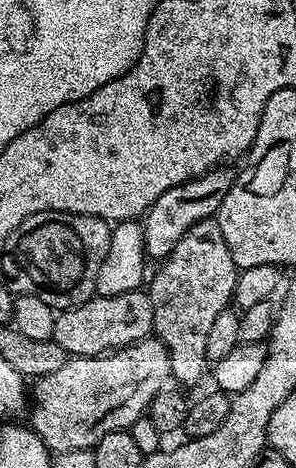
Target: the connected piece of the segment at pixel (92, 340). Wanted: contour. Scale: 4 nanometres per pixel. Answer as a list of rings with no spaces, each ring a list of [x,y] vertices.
[[[139,291],[124,295],[108,295],[107,297],[96,295],[91,301],[86,301],[82,305],[61,310],[54,318],[54,336],[52,339],[60,347],[64,347],[64,351],[70,357],[99,357],[102,353],[122,349],[125,345],[136,343],[153,333],[154,316],[152,315],[150,294],[146,291]]]

